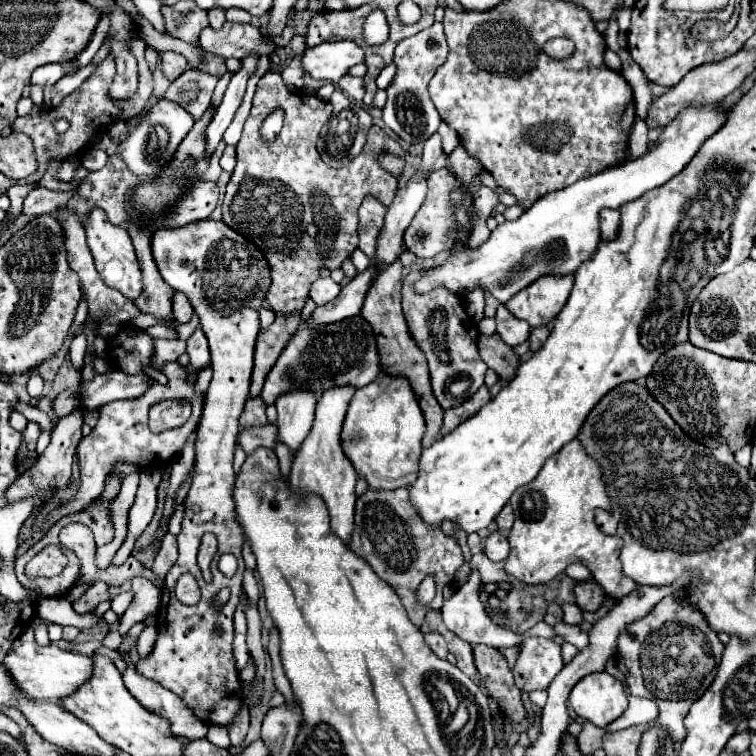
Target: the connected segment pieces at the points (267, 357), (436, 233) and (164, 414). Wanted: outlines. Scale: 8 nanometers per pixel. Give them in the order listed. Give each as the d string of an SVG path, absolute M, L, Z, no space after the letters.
M301 312L277 314L275 322L267 330L259 332L255 346L255 366L251 376L251 396L259 396L269 368L277 362L291 332L299 326L299 320L301 320Z
M439 168L435 172L431 172L427 176L427 184L429 184L429 192L427 198L423 202L423 206L419 208L419 212L415 214L413 222L409 224L409 228L405 230L405 246L409 248L409 252L413 252L419 258L433 258L435 254L443 252L443 250L451 250L453 244L457 240L451 240L451 236L447 236L447 228L451 228L451 204L449 204L449 192L453 188L457 188L453 174L447 168Z
M163 400L153 404L149 410L149 428L153 432L163 432L183 424L191 414L191 404L185 400Z

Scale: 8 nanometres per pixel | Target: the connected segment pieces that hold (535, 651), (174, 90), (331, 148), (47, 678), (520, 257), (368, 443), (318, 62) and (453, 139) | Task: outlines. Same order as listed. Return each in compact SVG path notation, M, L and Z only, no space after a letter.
M529 636L521 642L513 678L519 690L545 690L563 668L561 646L547 638Z
M189 68L177 80L171 82L165 96L187 108L187 112L191 112L193 118L197 120L209 108L215 86L217 86L217 76L201 72L197 68Z
M335 90L329 102L333 104L333 114L331 114L329 122L321 130L317 148L319 148L319 154L321 154L325 164L329 164L333 168L341 168L341 166L349 164L363 150L367 132L373 126L373 118L359 104L355 104L347 96L343 96L341 90Z
M29 628L27 632L23 632L23 636L19 636L19 640L15 640L13 648L7 652L1 664L25 696L33 700L43 700L43 698L63 698L75 692L75 688L79 688L79 684L83 684L91 676L93 660L81 654L71 654L67 650L61 650L55 644L39 646Z
M713 106L705 108L687 108L683 110L673 124L663 128L661 138L637 160L625 160L617 166L611 166L589 178L581 178L575 184L545 194L529 210L525 210L517 220L499 224L491 238L481 244L477 250L461 248L451 254L451 258L435 266L427 276L415 282L415 292L429 292L437 286L447 286L459 296L465 296L475 286L481 286L485 292L491 292L499 302L507 302L515 292L525 288L543 274L571 274L599 244L599 210L601 208L619 208L643 192L653 190L669 182L701 148L703 140L711 136L719 124L723 124L723 112Z
M383 374L379 380L357 388L343 424L343 448L357 474L365 476L369 488L391 490L415 482L423 434L425 416L409 380Z
M351 40L325 42L313 48L307 48L301 56L301 68L313 80L325 80L337 84L347 68L363 62L363 48Z
M441 122L441 126L439 126L439 130L437 130L437 132L441 134L445 154L449 154L455 146L459 146L459 136L457 136L457 132L455 132L453 128L449 128L449 124L447 124L447 122Z

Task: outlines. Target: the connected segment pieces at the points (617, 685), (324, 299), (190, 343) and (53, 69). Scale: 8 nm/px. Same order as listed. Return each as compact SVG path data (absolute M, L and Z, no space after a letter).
M595 672L579 680L571 690L569 702L581 718L599 728L619 718L629 706L625 686L609 672Z
M317 278L313 284L311 284L311 298L313 298L313 302L317 304L317 306L321 306L321 304L327 304L327 302L331 302L335 296L337 296L337 292L341 290L341 286L337 284L337 282L333 282L331 278Z
M197 328L189 340L187 340L187 354L189 354L189 370L201 370L203 366L207 366L211 362L209 356L209 344L207 344L207 336L201 332L201 328Z
M45 64L45 66L39 66L33 76L31 76L31 84L37 84L37 86L47 86L47 84L55 84L59 78L65 76L65 68L63 64Z

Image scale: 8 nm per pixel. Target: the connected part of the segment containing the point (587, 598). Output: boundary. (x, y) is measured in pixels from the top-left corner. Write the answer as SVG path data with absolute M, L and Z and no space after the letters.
M587 580L587 582L581 582L575 586L575 598L583 612L595 612L603 602L605 592L603 592L603 588L599 588L599 584L595 580Z

